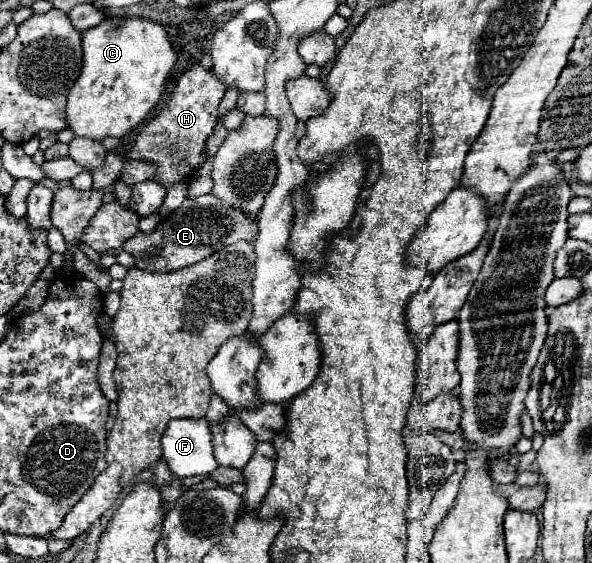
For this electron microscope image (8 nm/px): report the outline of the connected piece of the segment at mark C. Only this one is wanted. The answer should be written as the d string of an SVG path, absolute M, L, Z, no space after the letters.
M140 16L104 18L98 26L82 34L82 44L84 44L84 66L74 88L68 94L66 104L68 126L74 130L76 136L86 136L92 140L102 140L106 136L122 138L132 128L136 128L146 118L146 114L158 104L164 92L166 78L172 66L176 64L174 46L168 38L164 24Z

